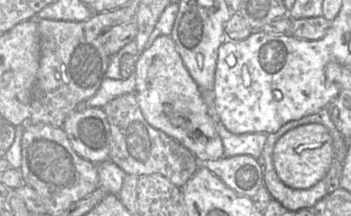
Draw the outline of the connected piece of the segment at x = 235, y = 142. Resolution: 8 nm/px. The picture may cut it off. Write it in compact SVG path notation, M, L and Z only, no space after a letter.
M220 119L218 132L223 142L224 157L235 155L251 155L254 158L261 157L267 135L270 133L243 133L230 132Z

